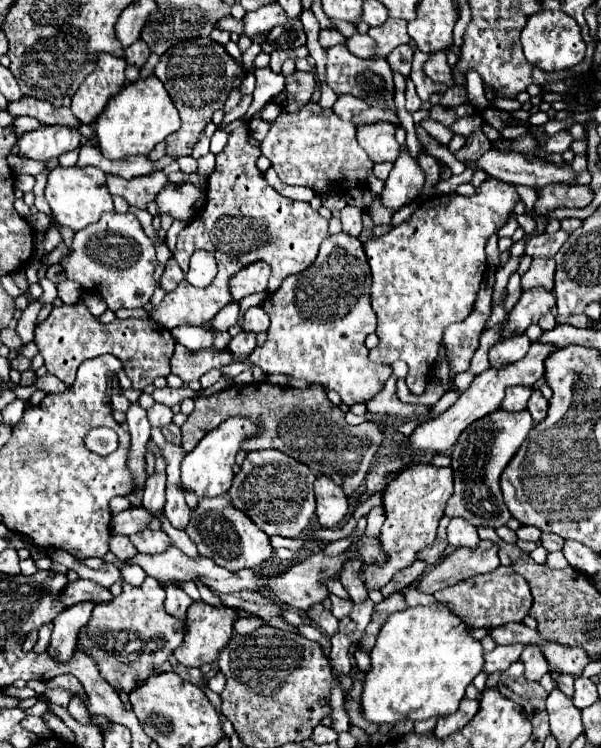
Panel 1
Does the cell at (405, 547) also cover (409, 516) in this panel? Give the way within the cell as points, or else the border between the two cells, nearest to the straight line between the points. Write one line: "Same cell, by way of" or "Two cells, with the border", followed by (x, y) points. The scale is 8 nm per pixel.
Same cell, by way of (404, 532)

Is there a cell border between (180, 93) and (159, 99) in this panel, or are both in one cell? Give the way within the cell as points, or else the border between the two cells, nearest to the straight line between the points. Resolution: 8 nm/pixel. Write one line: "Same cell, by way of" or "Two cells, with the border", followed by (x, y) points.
Two cells, with the border (154, 74), (167, 89), (181, 117), (181, 127), (176, 132), (173, 132), (165, 141)

